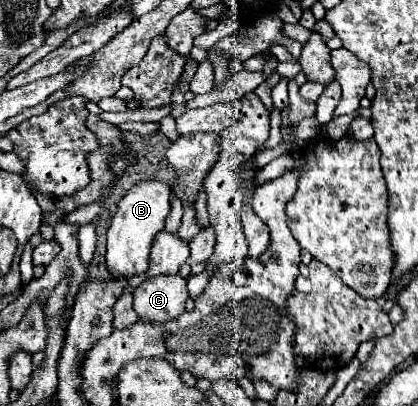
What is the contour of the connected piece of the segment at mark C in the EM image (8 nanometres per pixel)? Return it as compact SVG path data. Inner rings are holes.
M155 276L155 280L147 280L143 286L133 290L135 312L141 322L163 324L185 312L187 300L185 278L175 276Z

